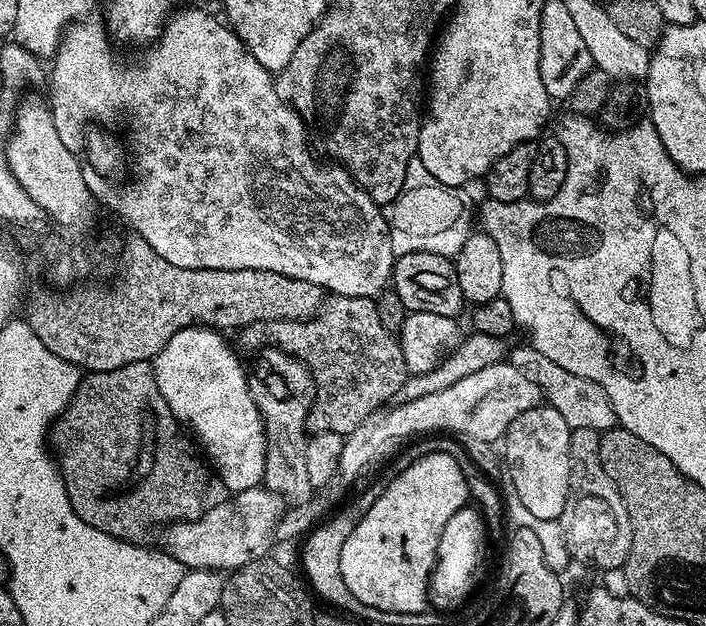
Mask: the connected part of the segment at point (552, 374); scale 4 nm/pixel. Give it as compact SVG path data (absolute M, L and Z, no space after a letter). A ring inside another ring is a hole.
M531 346L516 348L513 352L511 349L510 363L518 370L522 370L540 387L541 397L551 408L558 410L558 414L562 414L562 418L566 418L566 422L572 429L589 428L601 433L617 427L614 406L610 402L610 398L606 398L606 394L602 390L602 386L598 386L598 382L590 382L590 378L582 378L578 374L570 374L570 370L562 370L562 366L558 366L558 362L550 362L550 358L538 354L538 350Z

